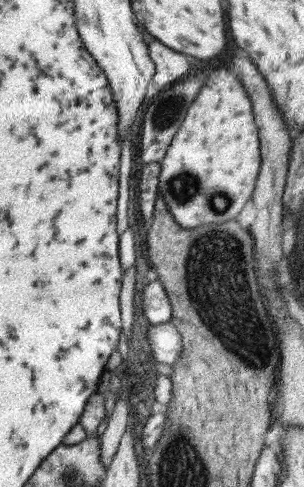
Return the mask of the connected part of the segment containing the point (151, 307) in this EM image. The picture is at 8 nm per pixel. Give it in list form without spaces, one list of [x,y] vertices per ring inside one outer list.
[[[158,280],[148,282],[141,291],[142,314],[151,325],[163,324],[171,318],[171,305]]]

